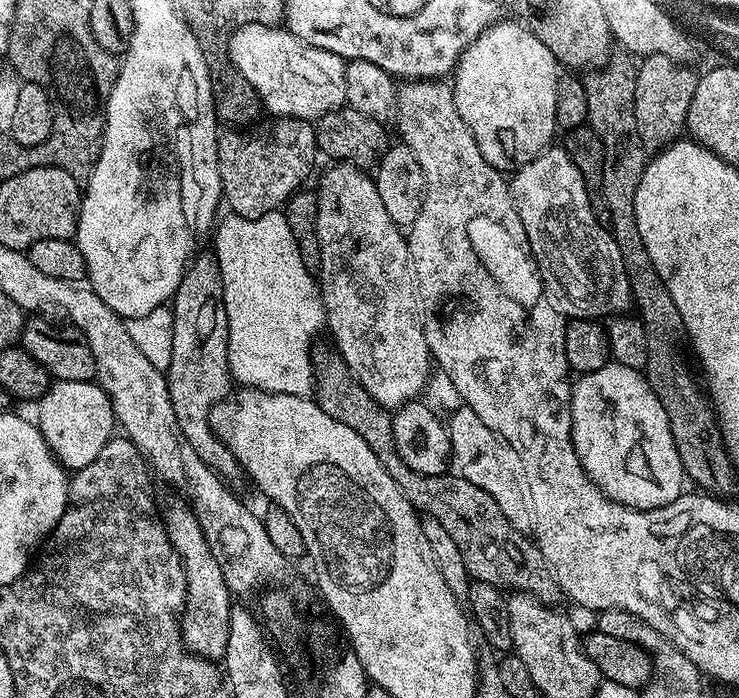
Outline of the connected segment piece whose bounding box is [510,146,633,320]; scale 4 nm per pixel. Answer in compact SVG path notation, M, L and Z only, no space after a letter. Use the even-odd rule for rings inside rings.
M549 146L538 154L538 158L516 169L510 176L512 200L520 212L526 238L530 242L532 259L540 269L540 279L544 282L544 291L559 310L561 316L573 320L600 320L613 314L624 314L633 307L632 291L622 262L618 254L618 242L614 242L611 231L598 217L597 209L588 201L588 191L584 185L578 166L566 154L563 146Z

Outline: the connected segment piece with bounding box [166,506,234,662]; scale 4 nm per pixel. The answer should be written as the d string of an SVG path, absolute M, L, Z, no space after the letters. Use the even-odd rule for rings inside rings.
M183 507L172 508L166 512L168 537L184 564L188 587L184 614L180 617L180 630L188 651L206 660L220 662L223 661L226 638L230 634L230 614L234 607L234 597L228 589L226 578L222 576L222 566L218 566L214 554L210 554L210 546L202 534L202 526L198 526L198 518L192 513L191 507Z

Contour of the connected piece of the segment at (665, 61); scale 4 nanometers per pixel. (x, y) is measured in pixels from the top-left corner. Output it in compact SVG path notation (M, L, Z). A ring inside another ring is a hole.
M662 54L643 57L639 64L635 69L634 118L638 122L638 138L642 138L645 153L655 154L685 135L698 72L688 68L692 66L687 63Z

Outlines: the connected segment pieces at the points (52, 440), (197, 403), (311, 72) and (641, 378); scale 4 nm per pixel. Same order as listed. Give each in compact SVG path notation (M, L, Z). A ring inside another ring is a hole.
M99 386L49 387L48 395L38 401L38 408L41 408L38 419L40 432L56 459L68 470L90 466L90 462L98 458L102 446L106 446L106 442L112 439L117 427L112 399Z
M215 255L200 256L189 263L178 290L170 301L172 317L174 318L174 346L170 346L170 366L166 373L168 377L168 389L170 390L170 402L174 406L174 418L180 427L180 433L194 446L194 454L206 462L221 478L229 478L235 472L241 471L240 463L234 458L231 450L220 441L216 435L210 417L219 400L224 400L234 388L234 381L228 370L228 319L226 318L226 306L224 305L224 287L220 277L220 267L216 264Z
M247 24L232 35L228 43L228 56L236 73L260 96L260 103L265 109L273 112L276 118L291 118L307 122L319 122L321 118L339 112L348 102L346 96L345 61L330 50L322 50L318 46L310 46L302 42L287 27L271 24Z
M609 362L602 370L583 373L572 384L572 445L586 474L609 500L645 512L672 504L685 491L684 467L670 434L670 422L658 394L650 390L647 375L639 368Z

